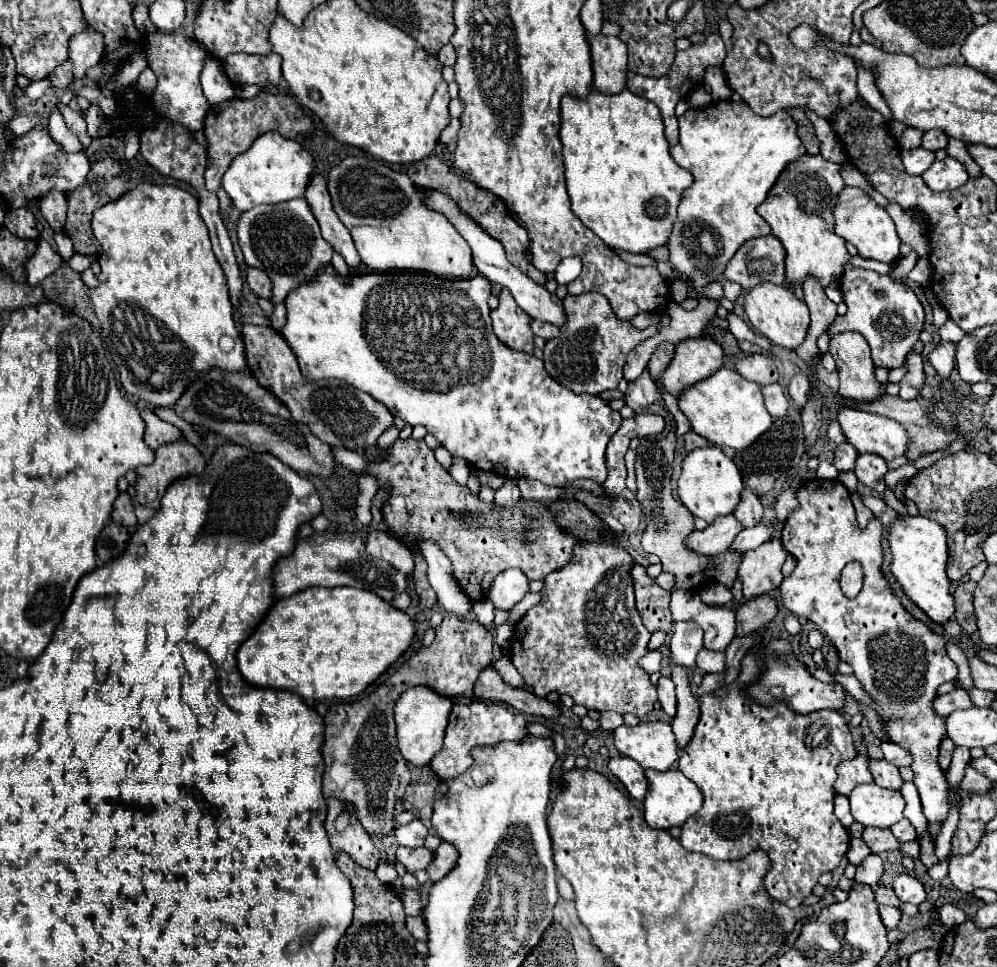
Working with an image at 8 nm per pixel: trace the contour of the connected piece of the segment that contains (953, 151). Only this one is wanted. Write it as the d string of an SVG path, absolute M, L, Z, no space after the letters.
M950 139L950 141L948 141L948 147L946 147L946 153L948 153L950 157L958 159L958 161L966 167L966 171L968 171L970 177L980 177L980 167L976 167L974 159L968 155L968 149L966 149L966 145L964 145L962 141Z

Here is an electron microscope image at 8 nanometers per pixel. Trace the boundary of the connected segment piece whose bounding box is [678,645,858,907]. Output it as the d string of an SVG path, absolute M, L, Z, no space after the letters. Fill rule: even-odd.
M754 645L742 659L742 671L738 675L748 679L736 679L734 683L712 693L704 693L698 699L700 721L694 729L694 737L680 751L678 769L702 789L704 805L682 825L680 843L688 851L704 853L722 861L744 859L748 853L762 849L770 859L770 869L764 877L768 895L788 907L798 907L812 893L818 877L826 871L834 871L848 851L848 831L832 813L834 781L838 763L852 759L858 751L846 719L838 711L814 711L800 715L784 703L776 703L776 707L756 703L744 687L748 687L746 683L754 683L764 669L762 647Z

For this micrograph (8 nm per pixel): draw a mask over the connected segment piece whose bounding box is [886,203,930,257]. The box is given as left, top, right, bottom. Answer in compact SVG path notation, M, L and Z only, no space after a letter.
M890 203L886 207L888 215L892 217L892 221L896 223L896 233L900 237L902 243L908 243L920 257L928 257L930 245L928 245L928 237L926 237L926 229L924 225L916 223L904 209L900 209L900 205Z

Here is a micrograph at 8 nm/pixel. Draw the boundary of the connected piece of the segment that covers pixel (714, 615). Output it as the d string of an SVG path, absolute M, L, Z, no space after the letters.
M674 591L670 611L674 622L696 621L704 629L704 647L710 651L726 651L734 639L734 611L730 607L710 607L702 603L696 591Z

